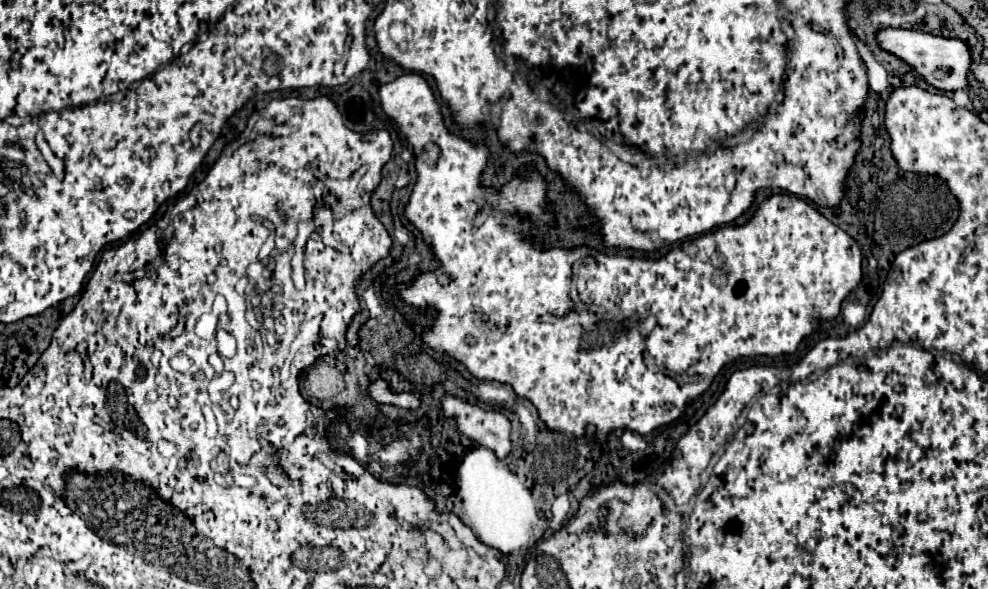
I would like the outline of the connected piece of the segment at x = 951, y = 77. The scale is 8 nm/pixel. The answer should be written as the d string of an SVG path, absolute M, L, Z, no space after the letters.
M886 28L878 34L878 42L884 50L896 54L904 62L908 62L916 72L932 86L940 90L966 90L970 88L968 74L970 74L970 64L972 64L972 50L964 40L948 40L942 36L932 36L924 34L918 30L896 30L896 28Z

